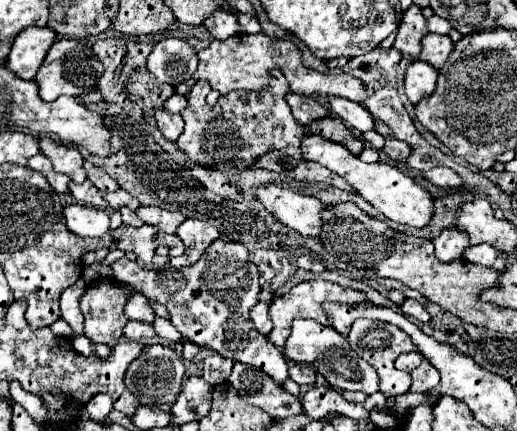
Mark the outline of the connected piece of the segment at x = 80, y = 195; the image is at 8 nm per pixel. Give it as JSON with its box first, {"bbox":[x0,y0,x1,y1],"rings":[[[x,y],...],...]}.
{"bbox":[70,182,108,210],"rings":[[[82,182],[82,184],[70,184],[70,194],[74,196],[74,200],[78,204],[88,204],[88,206],[94,206],[94,208],[100,208],[100,210],[106,210],[108,208],[108,202],[104,200],[104,194],[90,182]]]}

